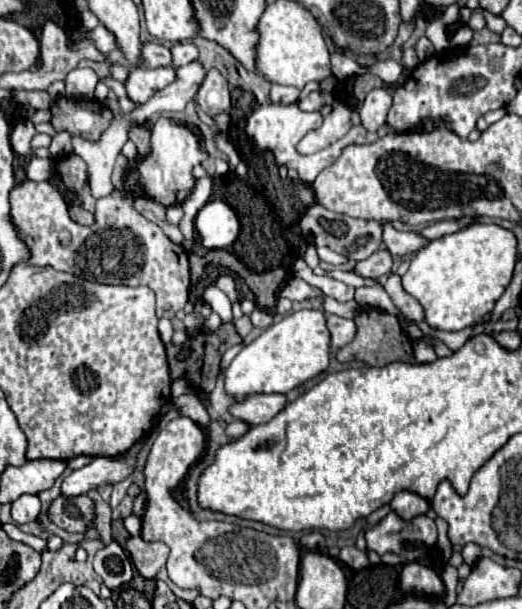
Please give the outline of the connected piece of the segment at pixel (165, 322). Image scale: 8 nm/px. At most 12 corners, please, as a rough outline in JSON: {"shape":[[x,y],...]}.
{"shape":[[161,318],[158,332],[162,342],[168,346],[172,342],[172,324]]}

